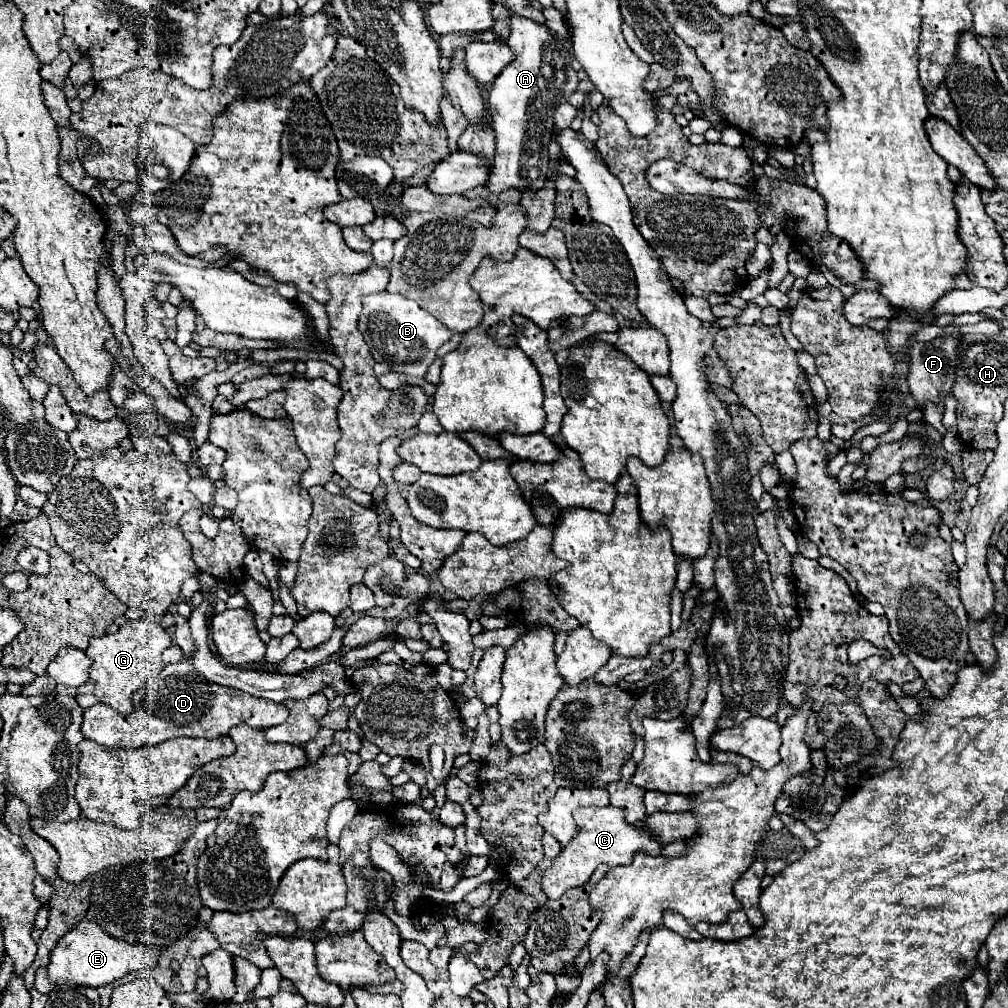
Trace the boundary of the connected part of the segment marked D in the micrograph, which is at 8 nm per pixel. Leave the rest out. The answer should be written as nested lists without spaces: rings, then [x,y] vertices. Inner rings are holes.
[[[188,661],[166,665],[154,681],[148,681],[144,683],[144,687],[138,687],[138,691],[134,691],[132,703],[132,713],[118,713],[102,703],[84,709],[82,735],[104,747],[118,749],[156,745],[172,737],[216,739],[220,735],[228,735],[228,731],[238,723],[266,729],[288,719],[286,705],[246,695],[240,689],[210,683],[204,677],[196,675],[194,667]]]

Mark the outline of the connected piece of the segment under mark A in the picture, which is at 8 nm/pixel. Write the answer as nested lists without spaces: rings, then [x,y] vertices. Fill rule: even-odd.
[[[510,11],[508,45],[516,53],[516,59],[494,79],[488,97],[488,113],[496,131],[496,157],[486,187],[494,193],[506,191],[510,187],[526,191],[526,185],[544,185],[554,111],[558,105],[566,103],[578,87],[578,73],[572,69],[574,55],[570,39],[552,35],[548,27]],[[558,71],[564,73],[564,81],[552,83]]]

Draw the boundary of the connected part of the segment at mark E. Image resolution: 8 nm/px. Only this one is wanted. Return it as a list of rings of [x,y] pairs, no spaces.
[[[84,919],[78,923],[78,927],[68,931],[56,943],[54,951],[50,953],[48,975],[50,975],[50,981],[56,985],[72,983],[72,985],[100,987],[100,985],[112,983],[114,979],[120,979],[132,971],[156,967],[160,953],[162,953],[160,947],[148,947],[146,943],[124,943],[122,939],[108,935],[96,923]]]

